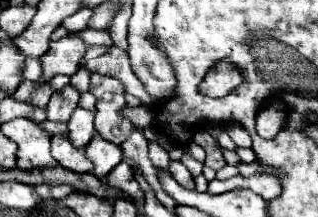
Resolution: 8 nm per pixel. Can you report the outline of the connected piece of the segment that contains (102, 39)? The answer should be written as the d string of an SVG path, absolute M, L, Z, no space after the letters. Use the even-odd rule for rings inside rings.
M85 28L83 32L79 32L81 38L85 38L85 44L87 46L95 46L95 44L101 44L101 46L113 46L113 38L107 30L95 30L95 28Z

